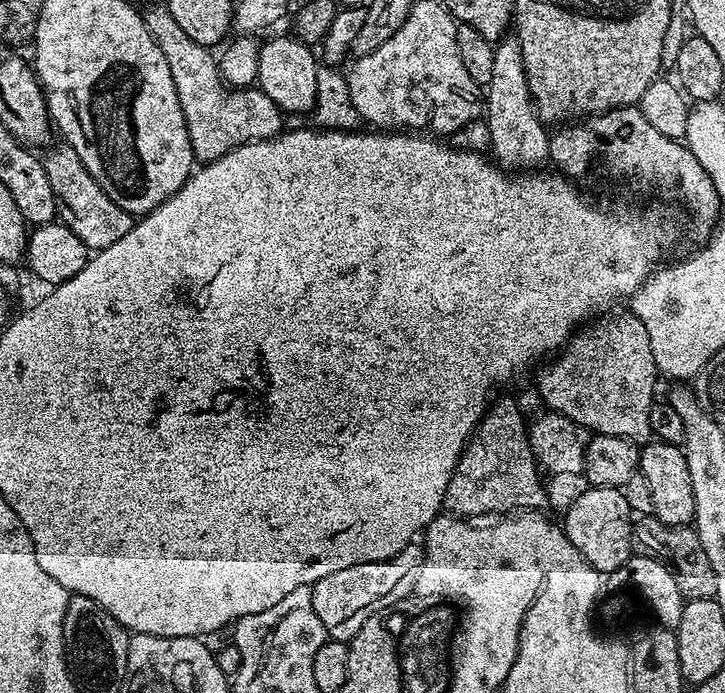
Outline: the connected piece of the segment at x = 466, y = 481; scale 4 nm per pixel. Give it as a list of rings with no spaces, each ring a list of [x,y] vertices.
[[[498,396],[489,403],[484,416],[472,431],[459,462],[454,466],[454,474],[450,474],[444,508],[451,515],[476,518],[472,516],[484,516],[487,512],[512,514],[517,510],[540,510],[548,500],[540,485],[541,469],[528,441],[526,419],[510,397]]]

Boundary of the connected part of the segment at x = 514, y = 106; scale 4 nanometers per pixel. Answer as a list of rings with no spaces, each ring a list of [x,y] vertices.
[[[508,34],[494,47],[494,70],[490,74],[490,82],[482,96],[482,120],[488,123],[488,140],[492,143],[490,156],[499,167],[512,174],[520,174],[525,170],[536,170],[540,163],[548,160],[549,129],[536,112],[536,105],[532,103],[530,86],[526,82],[526,70],[520,53],[520,43],[515,35]]]

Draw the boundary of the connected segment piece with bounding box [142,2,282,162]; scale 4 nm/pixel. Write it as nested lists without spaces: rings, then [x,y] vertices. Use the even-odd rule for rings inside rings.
[[[167,3],[145,7],[142,15],[146,30],[150,30],[154,42],[158,42],[158,50],[162,50],[166,63],[170,65],[170,78],[174,78],[174,90],[178,90],[178,102],[190,134],[192,154],[197,161],[217,160],[238,146],[255,140],[268,140],[282,131],[280,108],[270,102],[258,86],[229,88],[220,76],[217,57],[178,27]]]

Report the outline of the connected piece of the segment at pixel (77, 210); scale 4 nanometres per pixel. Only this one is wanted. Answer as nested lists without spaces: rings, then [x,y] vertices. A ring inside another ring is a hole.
[[[57,143],[58,146],[49,156],[43,157],[46,178],[50,178],[50,187],[54,189],[56,199],[56,215],[59,223],[64,224],[82,242],[86,242],[89,250],[99,250],[106,246],[114,246],[125,234],[130,234],[134,223],[131,212],[122,210],[100,189],[98,182],[90,178],[90,170],[82,166],[82,158],[74,154],[74,150],[66,143]]]

